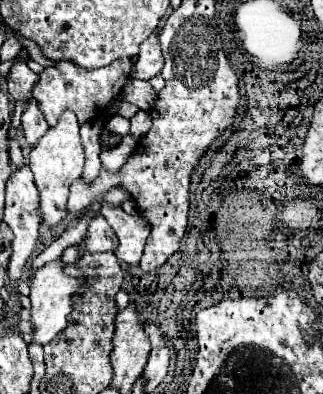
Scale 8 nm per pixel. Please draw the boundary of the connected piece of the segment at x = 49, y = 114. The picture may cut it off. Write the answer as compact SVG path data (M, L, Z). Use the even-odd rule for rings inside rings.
M118 58L116 62L96 68L96 70L84 70L76 66L74 62L58 62L54 68L46 68L40 74L40 82L34 86L34 100L38 102L40 112L44 114L48 126L52 126L52 120L58 120L62 110L74 110L80 124L94 118L98 110L104 110L106 104L110 104L116 94L120 94L124 82L128 80L132 70L130 58Z

